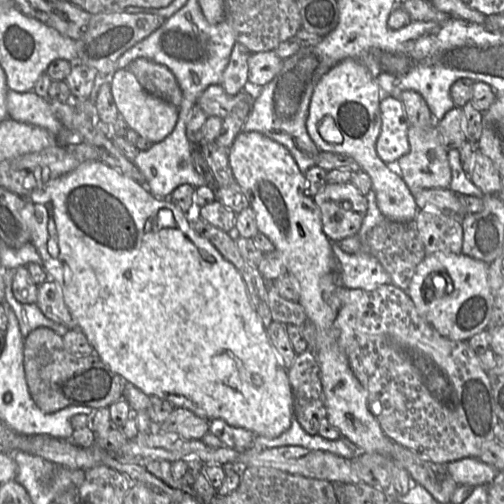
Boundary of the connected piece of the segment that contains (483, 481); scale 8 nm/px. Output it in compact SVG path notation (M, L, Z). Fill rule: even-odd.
M466 457L446 464L447 470L458 485L489 485L498 470L479 458Z

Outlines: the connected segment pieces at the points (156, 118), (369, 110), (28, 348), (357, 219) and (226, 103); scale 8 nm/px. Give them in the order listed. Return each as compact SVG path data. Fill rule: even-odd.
M129 70L115 71L111 91L120 116L140 137L146 138L152 143L158 143L173 131L179 117L178 108L147 93Z
M346 58L320 78L309 104L306 128L320 151L348 155L369 175L377 206L384 218L414 223L419 208L411 191L403 179L379 158L375 149L381 130L380 89L364 65Z
M38 327L24 340L23 365L30 395L38 408L47 414L55 413L69 406L89 407L95 410L110 407L123 399L127 381L114 373L95 354L78 356L69 352L63 337L47 327Z
M326 183L313 197L321 214L324 234L333 243L356 235L367 212L367 199L352 183Z
M220 84L210 85L200 95L197 103L208 117L218 116L224 119L240 101L253 102L251 95L244 90L229 95Z

